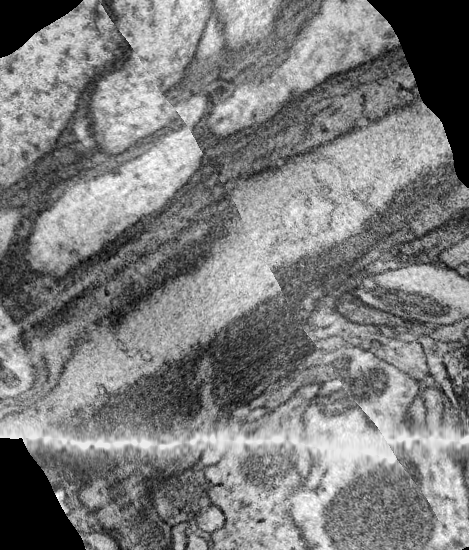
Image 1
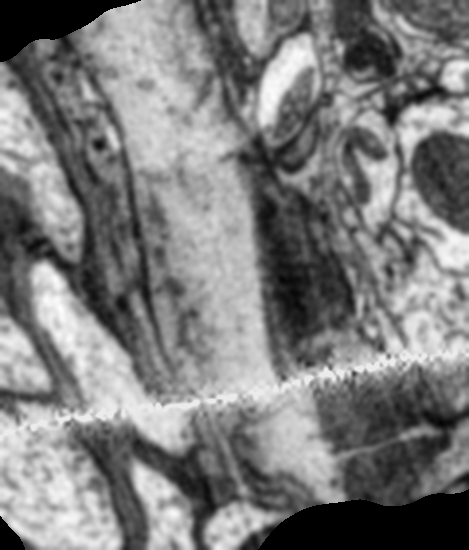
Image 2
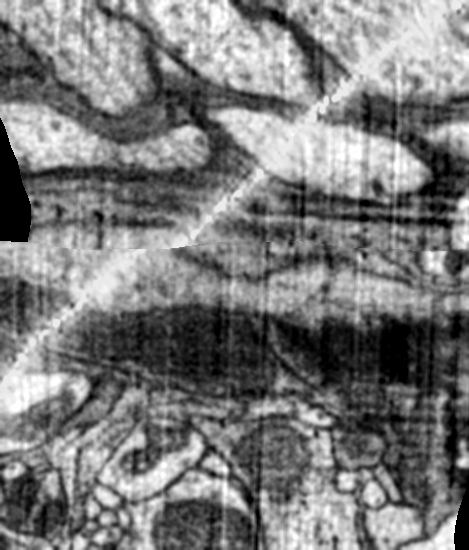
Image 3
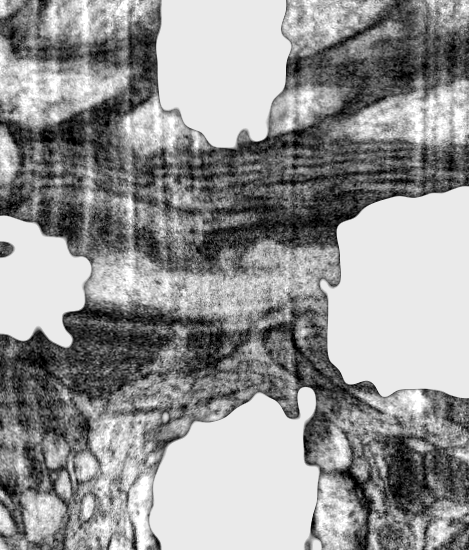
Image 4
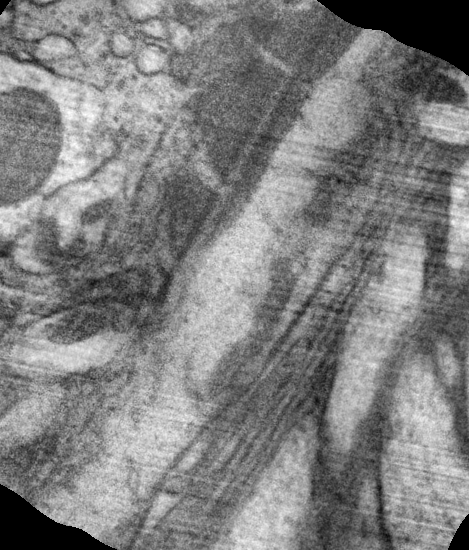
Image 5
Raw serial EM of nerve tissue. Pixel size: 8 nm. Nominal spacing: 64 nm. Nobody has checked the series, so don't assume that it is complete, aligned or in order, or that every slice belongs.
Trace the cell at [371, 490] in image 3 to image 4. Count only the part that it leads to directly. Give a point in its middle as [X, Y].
[62, 483]

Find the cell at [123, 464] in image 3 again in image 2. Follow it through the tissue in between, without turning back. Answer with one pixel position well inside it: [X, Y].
[367, 158]

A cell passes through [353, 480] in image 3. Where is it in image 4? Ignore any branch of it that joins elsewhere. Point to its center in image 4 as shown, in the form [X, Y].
[85, 465]

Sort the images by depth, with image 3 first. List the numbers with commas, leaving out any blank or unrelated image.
3, 1, 2, 5, 4

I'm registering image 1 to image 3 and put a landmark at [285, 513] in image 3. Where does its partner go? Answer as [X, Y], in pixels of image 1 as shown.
[287, 520]

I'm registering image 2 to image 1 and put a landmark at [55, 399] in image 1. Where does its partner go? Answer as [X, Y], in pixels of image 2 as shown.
[321, 479]

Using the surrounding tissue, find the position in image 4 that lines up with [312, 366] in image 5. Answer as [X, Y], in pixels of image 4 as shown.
[260, 168]

